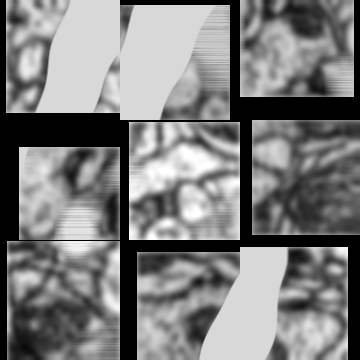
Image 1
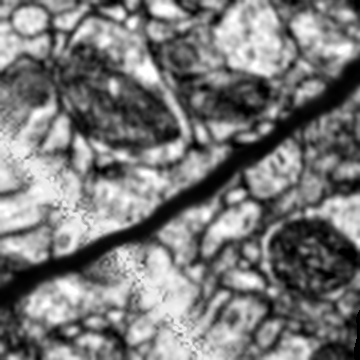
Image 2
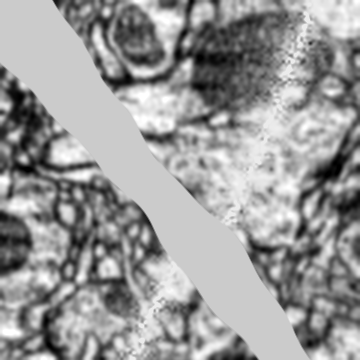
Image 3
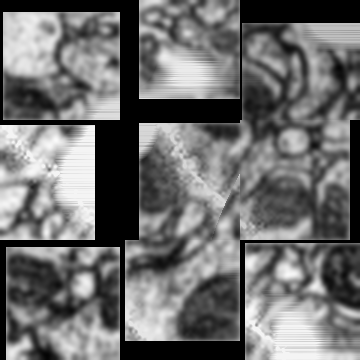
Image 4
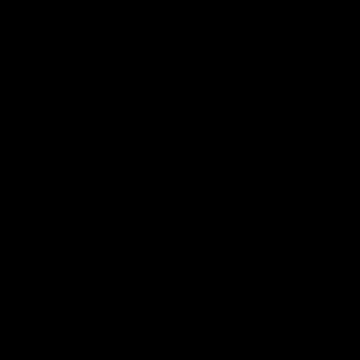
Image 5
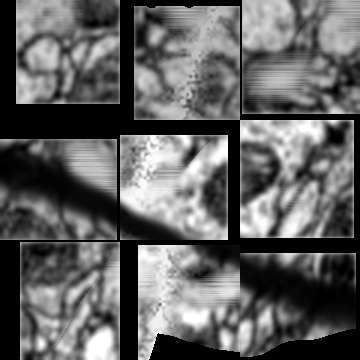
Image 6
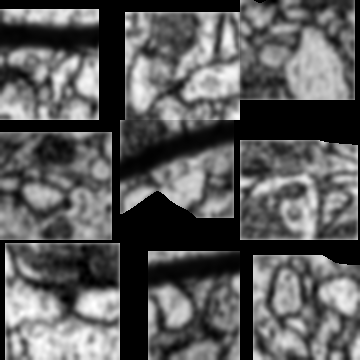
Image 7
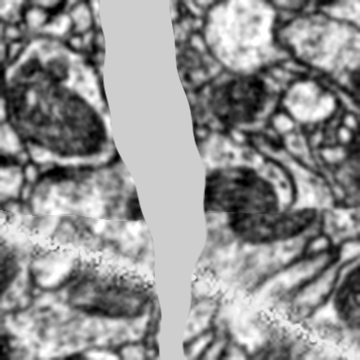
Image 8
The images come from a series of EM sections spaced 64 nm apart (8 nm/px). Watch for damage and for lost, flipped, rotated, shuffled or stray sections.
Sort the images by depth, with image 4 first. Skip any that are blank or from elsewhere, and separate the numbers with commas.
4, 8, 2, 6, 1, 7, 3

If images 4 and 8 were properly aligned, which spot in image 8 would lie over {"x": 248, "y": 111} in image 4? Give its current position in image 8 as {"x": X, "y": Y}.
{"x": 254, "y": 200}

